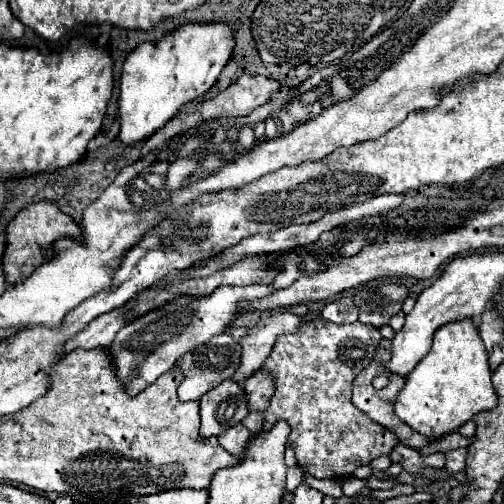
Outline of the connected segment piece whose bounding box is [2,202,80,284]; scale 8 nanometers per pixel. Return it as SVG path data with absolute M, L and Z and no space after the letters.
M38 202L28 208L24 208L6 228L6 248L2 256L2 268L6 276L6 284L14 284L20 280L20 276L30 274L44 258L48 258L48 252L52 244L62 236L80 236L80 226L58 206L52 202Z

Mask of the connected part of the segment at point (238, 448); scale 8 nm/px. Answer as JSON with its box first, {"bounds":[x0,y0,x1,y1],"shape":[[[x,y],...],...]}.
{"bounds":[218,424,250,458],"shape":[[[236,424],[232,428],[228,428],[228,432],[222,432],[218,436],[218,442],[224,450],[228,450],[234,458],[242,458],[244,454],[244,444],[250,440],[250,432],[242,426],[242,424]]]}

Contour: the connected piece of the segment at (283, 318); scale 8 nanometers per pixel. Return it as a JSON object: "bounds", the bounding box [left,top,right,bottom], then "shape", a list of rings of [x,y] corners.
{"bounds":[232,312,310,382],"shape":[[[284,312],[284,314],[272,316],[272,318],[262,318],[240,340],[240,344],[242,344],[242,364],[236,370],[236,374],[232,376],[232,380],[242,382],[244,378],[254,374],[256,370],[260,370],[264,360],[268,358],[272,346],[276,344],[278,336],[298,332],[300,324],[304,324],[308,320],[310,320],[310,314],[298,316],[298,314],[292,314],[292,312]]]}

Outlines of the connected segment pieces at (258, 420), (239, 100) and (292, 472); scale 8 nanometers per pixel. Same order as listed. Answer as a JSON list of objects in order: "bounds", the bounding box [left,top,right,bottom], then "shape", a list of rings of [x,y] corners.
[{"bounds":[242,412,262,434],"shape":[[[250,412],[244,420],[242,420],[242,424],[252,432],[252,434],[258,434],[260,432],[260,428],[262,428],[262,414],[256,414],[256,412]]]},{"bounds":[202,74,280,120],"shape":[[[242,74],[226,90],[210,100],[202,102],[204,120],[224,118],[224,116],[248,116],[252,110],[270,102],[270,98],[280,90],[280,82],[266,76]]]},{"bounds":[286,466,302,492],"shape":[[[298,466],[288,468],[288,482],[286,482],[286,488],[288,488],[290,492],[294,492],[300,482],[302,482],[302,470],[300,470]]]}]

